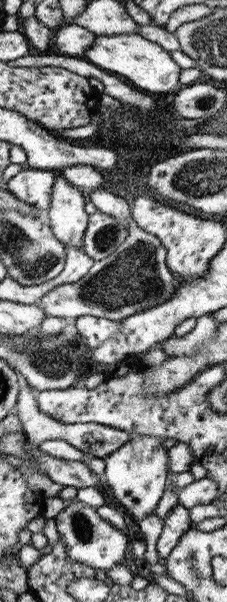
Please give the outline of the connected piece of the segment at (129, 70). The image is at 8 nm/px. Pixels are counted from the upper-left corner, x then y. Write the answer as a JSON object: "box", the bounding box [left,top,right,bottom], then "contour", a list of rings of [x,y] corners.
{"box":[83,34,181,94],"contour":[[[138,34],[95,35],[95,41],[85,51],[83,58],[100,70],[127,78],[129,82],[133,83],[135,89],[147,94],[175,92],[178,89],[181,68],[171,60],[169,53],[160,48],[158,44],[149,42]]]}

